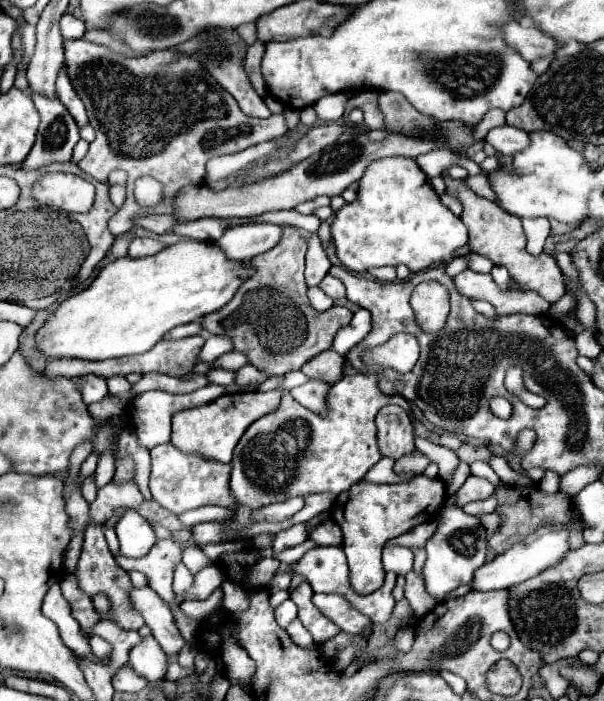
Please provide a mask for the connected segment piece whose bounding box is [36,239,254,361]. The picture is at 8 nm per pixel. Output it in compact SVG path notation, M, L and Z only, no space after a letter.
M182 239L150 257L116 259L100 271L100 275L92 281L88 289L72 295L58 307L58 311L36 335L38 349L52 359L78 357L92 361L144 353L152 349L170 329L192 321L202 321L208 313L222 309L250 275L254 275L254 267L250 265L250 261L228 259L214 241Z

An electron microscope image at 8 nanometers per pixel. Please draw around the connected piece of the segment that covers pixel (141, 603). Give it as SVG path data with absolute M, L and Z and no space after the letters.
M142 587L142 589L134 589L130 597L132 597L134 607L142 613L146 625L152 629L152 633L154 633L156 641L160 643L160 647L164 649L164 653L168 653L168 657L174 657L176 653L180 653L180 649L186 645L186 641L180 635L178 627L174 625L172 611L158 597L158 593L152 591L150 587Z

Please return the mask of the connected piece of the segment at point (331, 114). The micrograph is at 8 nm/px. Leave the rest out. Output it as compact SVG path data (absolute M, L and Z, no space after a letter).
M346 93L326 95L326 97L322 97L320 101L314 103L314 111L324 121L338 121L344 115L344 103L346 103L346 99L348 99Z

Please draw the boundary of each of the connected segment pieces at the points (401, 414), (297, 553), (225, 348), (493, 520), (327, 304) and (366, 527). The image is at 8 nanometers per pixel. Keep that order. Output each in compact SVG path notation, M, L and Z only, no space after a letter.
M388 405L376 417L378 427L378 445L384 457L395 460L412 451L414 447L414 429L408 413L402 407Z
M306 539L303 543L282 551L277 556L277 560L279 560L281 563L286 564L294 563L301 559L301 557L304 555L304 553L306 553L306 551L309 551L310 549L313 549L314 547L318 546L319 545L312 540Z
M208 335L206 345L202 349L202 361L214 361L220 355L228 353L232 347L232 341L228 341L226 335Z
M492 513L492 515L482 515L480 517L480 523L482 523L482 527L486 529L486 533L488 533L488 539L498 531L498 527L500 527L500 519L498 519L500 515L498 513Z
M319 287L309 288L307 297L312 307L320 312L330 309L334 304L333 299L328 297Z
M418 474L411 481L400 484L374 484L374 483L356 483L352 485L346 493L338 495L330 517L340 525L342 533L344 533L344 553L348 557L348 567L350 567L350 587L360 593L360 595L368 595L374 593L376 589L382 587L384 583L384 569L382 569L382 561L380 561L380 553L382 553L382 545L392 539L398 537L402 533L408 533L410 529L414 529L420 523L428 523L434 521L436 515L440 513L440 509L444 507L446 501L446 489L440 478L429 478L426 475Z

